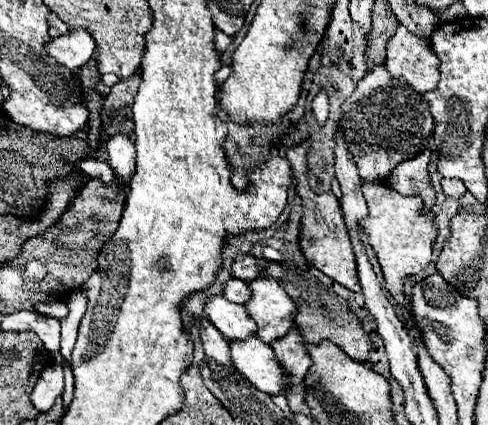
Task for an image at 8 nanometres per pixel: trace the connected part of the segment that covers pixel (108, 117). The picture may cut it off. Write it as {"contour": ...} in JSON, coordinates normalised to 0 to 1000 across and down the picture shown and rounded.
{"contour":[[[287,167],[270,186],[242,191],[213,233],[209,261],[209,308],[230,322],[238,313],[275,313],[270,299],[270,233],[279,228],[287,200]]]}

